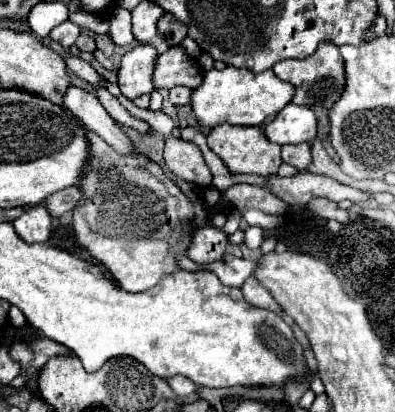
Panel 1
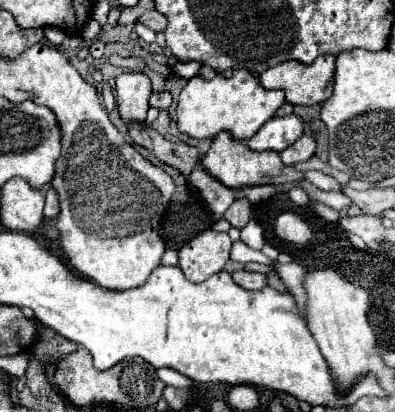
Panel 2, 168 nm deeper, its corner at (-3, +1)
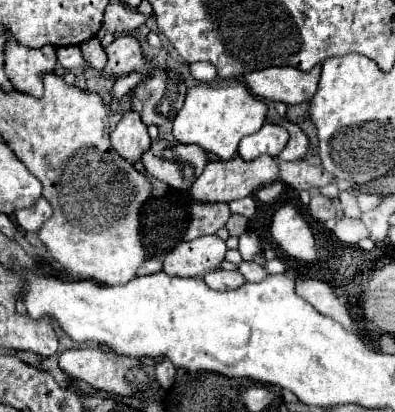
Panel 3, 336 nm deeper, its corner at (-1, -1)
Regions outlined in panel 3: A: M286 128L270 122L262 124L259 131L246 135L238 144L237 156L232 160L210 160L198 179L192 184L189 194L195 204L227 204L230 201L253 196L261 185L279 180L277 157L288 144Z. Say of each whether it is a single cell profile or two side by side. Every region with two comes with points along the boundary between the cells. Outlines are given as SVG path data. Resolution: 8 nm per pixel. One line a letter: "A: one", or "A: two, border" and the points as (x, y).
A: two, border (237, 156), (244, 160), (252, 160), (260, 155), (276, 158)

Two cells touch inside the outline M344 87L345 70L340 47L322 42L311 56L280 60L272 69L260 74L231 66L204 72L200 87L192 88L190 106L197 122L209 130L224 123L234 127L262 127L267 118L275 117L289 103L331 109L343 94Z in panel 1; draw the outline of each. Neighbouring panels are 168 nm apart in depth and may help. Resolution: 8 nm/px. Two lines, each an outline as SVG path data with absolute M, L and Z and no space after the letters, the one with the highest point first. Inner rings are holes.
M322 42L311 56L305 59L287 58L272 66L272 71L279 80L294 86L295 92L291 103L308 107L322 107L331 109L337 103L345 87L344 62L340 54L340 47L330 42Z
M227 66L222 70L211 69L204 72L204 79L200 87L192 88L190 106L197 122L209 130L224 123L229 123L234 127L262 127L262 125L265 125L267 118L275 117L287 104L291 103L294 92L294 86L279 80L272 69L256 74L247 68Z

